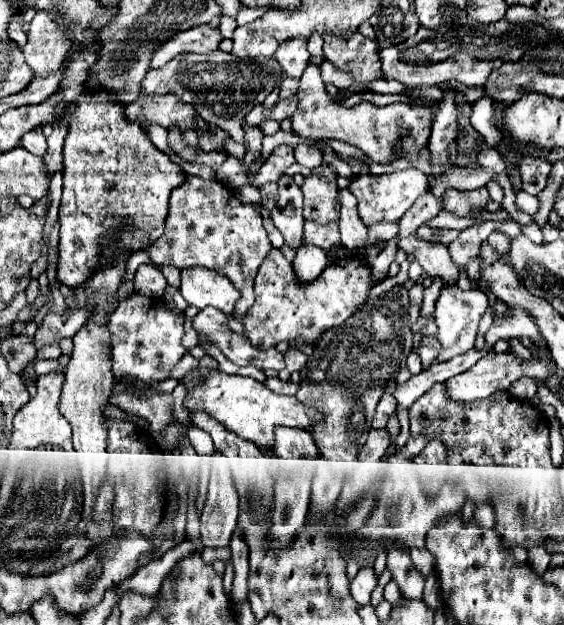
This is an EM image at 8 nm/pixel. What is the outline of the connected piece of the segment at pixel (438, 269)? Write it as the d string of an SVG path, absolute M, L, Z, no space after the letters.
M408 236L400 240L400 248L408 254L414 254L430 278L440 278L446 286L458 284L462 268L452 262L450 252L444 244L428 244L416 236Z

